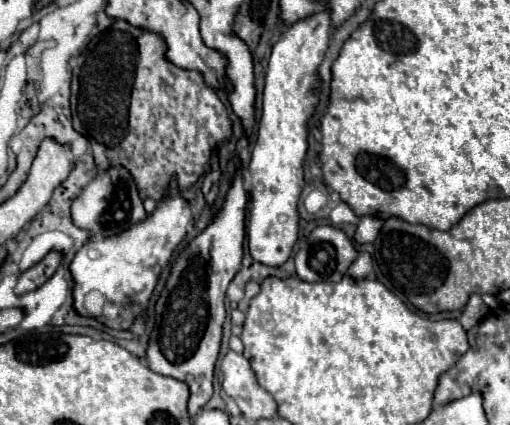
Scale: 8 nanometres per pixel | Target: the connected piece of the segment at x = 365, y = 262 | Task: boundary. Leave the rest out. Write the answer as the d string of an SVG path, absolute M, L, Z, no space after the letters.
M362 252L348 268L348 274L352 274L352 278L366 278L370 270L372 270L372 258L368 252Z

